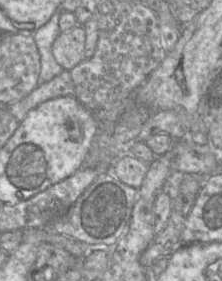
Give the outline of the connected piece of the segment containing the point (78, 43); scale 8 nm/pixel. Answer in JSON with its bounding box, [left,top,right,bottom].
[52,24,85,70]

